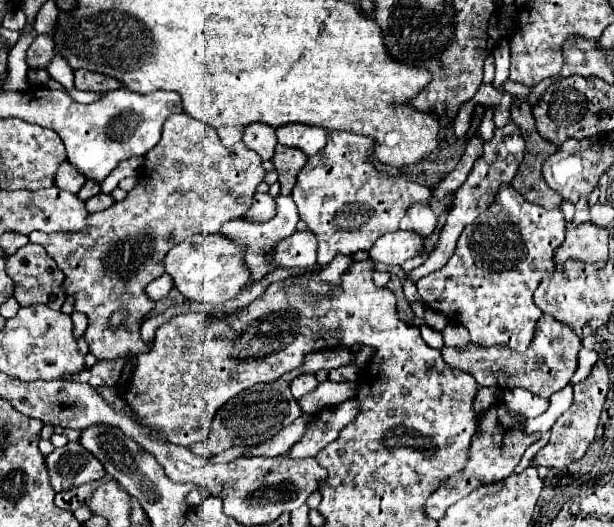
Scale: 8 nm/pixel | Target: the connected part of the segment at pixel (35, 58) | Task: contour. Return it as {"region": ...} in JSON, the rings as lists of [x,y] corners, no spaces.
{"region":[[[39,35],[39,37],[31,43],[31,47],[29,47],[29,51],[27,51],[27,63],[29,63],[29,67],[37,67],[37,69],[47,67],[47,63],[49,63],[51,57],[53,57],[53,47],[55,47],[53,37],[49,37],[49,35]]]}

